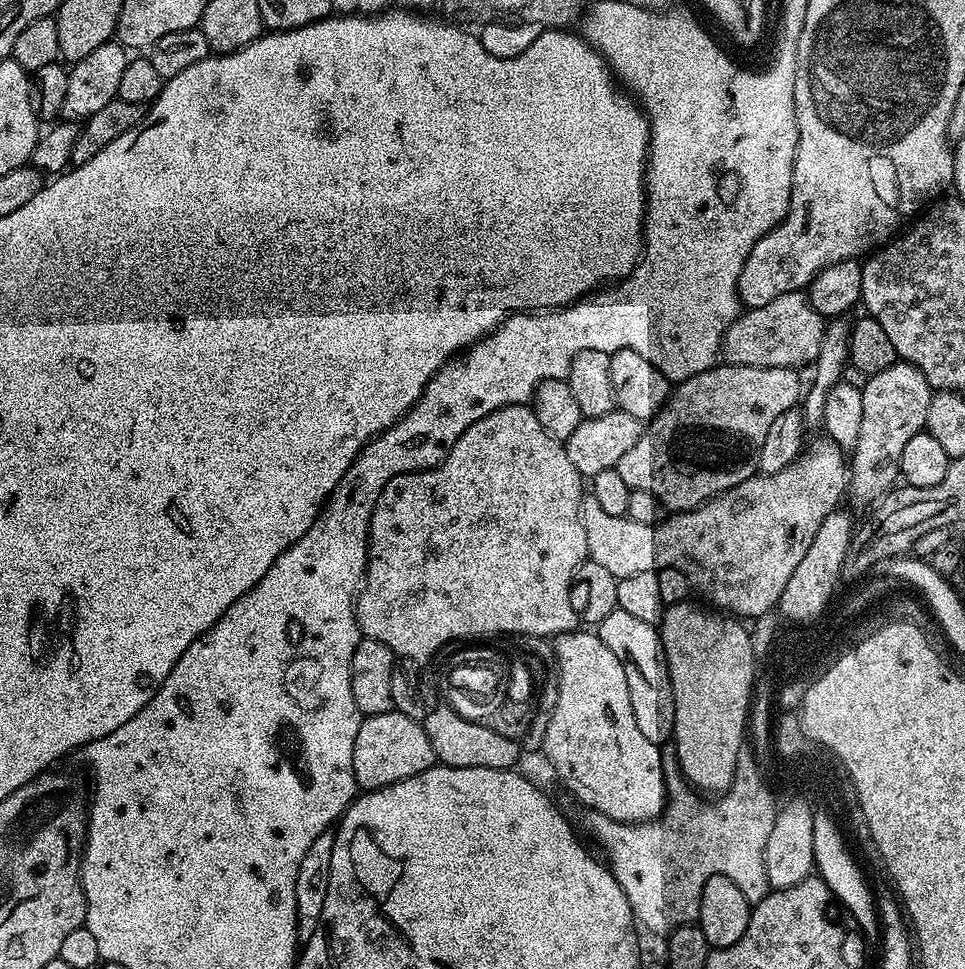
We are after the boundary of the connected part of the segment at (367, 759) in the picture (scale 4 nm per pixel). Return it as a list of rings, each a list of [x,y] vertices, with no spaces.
[[[395,710],[361,719],[358,738],[354,738],[354,778],[357,789],[385,788],[394,782],[414,778],[414,774],[422,774],[436,763],[434,746],[430,746],[430,738],[421,721],[412,720]]]

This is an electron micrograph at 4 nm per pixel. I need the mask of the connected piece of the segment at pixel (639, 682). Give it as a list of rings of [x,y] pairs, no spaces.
[[[615,608],[608,617],[602,618],[598,635],[606,646],[610,646],[610,650],[614,650],[614,654],[618,654],[618,662],[622,662],[622,670],[626,670],[626,686],[630,690],[630,706],[634,706],[634,722],[638,722],[638,731],[650,742],[667,745],[667,740],[669,743],[673,739],[674,698],[668,659],[657,625],[642,622],[626,614],[626,610]]]

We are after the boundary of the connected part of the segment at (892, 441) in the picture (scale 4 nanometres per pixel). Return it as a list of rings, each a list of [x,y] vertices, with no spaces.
[[[897,362],[886,370],[869,376],[866,386],[860,390],[862,394],[862,430],[858,430],[858,442],[850,454],[850,496],[860,504],[871,505],[881,497],[893,491],[900,476],[900,459],[906,442],[914,438],[914,434],[925,431],[926,410],[930,410],[930,402],[934,389],[926,382],[922,370],[912,364]]]

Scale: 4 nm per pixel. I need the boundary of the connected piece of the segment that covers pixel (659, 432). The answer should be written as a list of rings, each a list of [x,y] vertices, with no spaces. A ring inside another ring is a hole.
[[[720,362],[702,374],[694,374],[694,378],[679,381],[671,389],[667,402],[651,420],[647,421],[638,442],[634,442],[634,447],[626,454],[622,454],[622,458],[618,458],[615,468],[618,470],[618,474],[622,474],[622,482],[626,482],[626,486],[632,490],[647,490],[649,494],[654,494],[654,498],[658,498],[658,502],[662,502],[669,513],[675,514],[697,508],[699,504],[706,503],[712,497],[719,496],[720,493],[738,486],[741,480],[749,480],[751,476],[757,475],[760,447],[762,442],[766,442],[766,430],[770,430],[770,425],[774,423],[774,418],[778,418],[778,414],[797,407],[798,401],[801,399],[802,384],[800,388],[800,380],[796,376],[799,375],[791,368],[763,368],[762,366],[742,366],[741,364]]]

